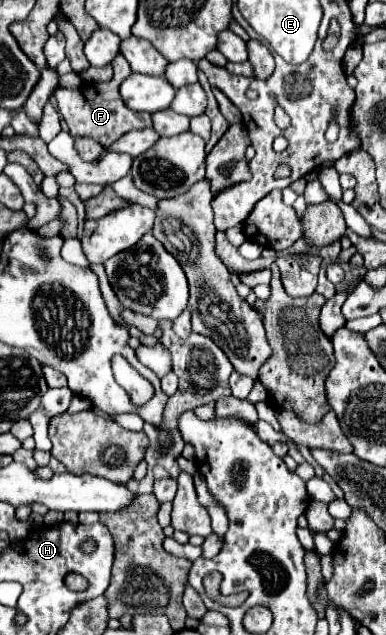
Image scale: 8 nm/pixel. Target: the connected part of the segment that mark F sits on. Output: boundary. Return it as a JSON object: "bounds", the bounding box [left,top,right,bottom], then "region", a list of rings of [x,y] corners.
{"bounds":[55,54,151,147],"region":[[[118,54],[111,63],[113,67],[113,79],[107,83],[87,83],[87,94],[81,89],[57,89],[55,91],[55,99],[57,99],[57,109],[63,115],[63,119],[69,123],[69,133],[73,137],[91,137],[97,143],[101,143],[103,147],[109,147],[113,141],[117,141],[121,135],[125,135],[131,129],[147,129],[151,127],[151,115],[149,113],[137,113],[131,111],[121,95],[119,95],[119,85],[123,83],[123,79],[127,79],[131,75],[131,67],[127,63],[127,59],[122,54]]]}

